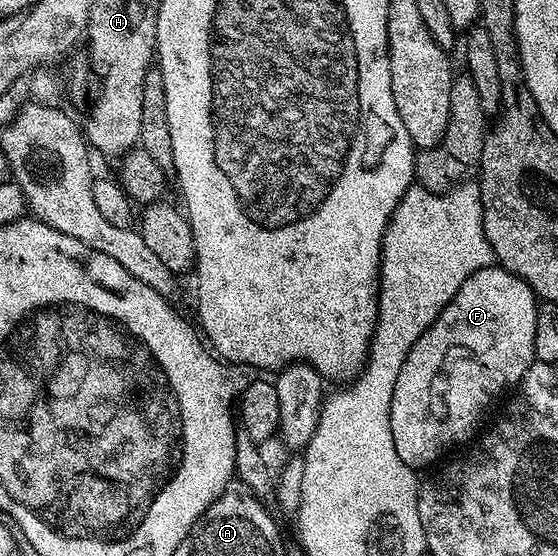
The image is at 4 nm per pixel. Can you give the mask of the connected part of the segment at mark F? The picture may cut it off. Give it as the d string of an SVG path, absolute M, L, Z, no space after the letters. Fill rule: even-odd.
M482 268L461 282L461 290L457 290L433 326L429 326L425 334L417 338L413 350L409 350L409 358L405 358L401 374L397 374L397 382L393 386L389 426L393 430L393 446L397 446L397 458L401 458L405 466L422 470L434 460L442 461L442 456L454 444L467 439L470 441L476 435L475 423L482 418L483 411L506 388L514 389L525 370L536 363L533 333L537 330L538 309L534 290L504 268Z

